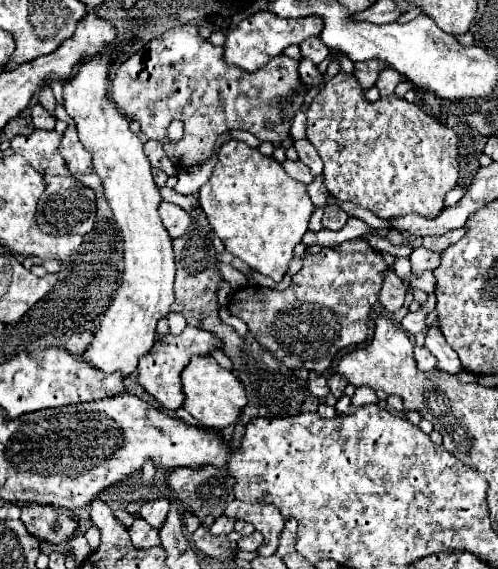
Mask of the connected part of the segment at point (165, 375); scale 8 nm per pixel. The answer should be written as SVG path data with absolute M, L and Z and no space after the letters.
M186 326L186 330L178 336L166 334L158 336L154 342L154 348L150 354L144 354L138 364L138 382L146 388L148 394L152 394L164 408L176 410L182 406L184 394L182 394L182 384L180 384L180 372L184 366L190 362L192 356L204 356L210 354L212 350L222 350L222 342L218 336L210 334L208 330L200 330L196 326Z

